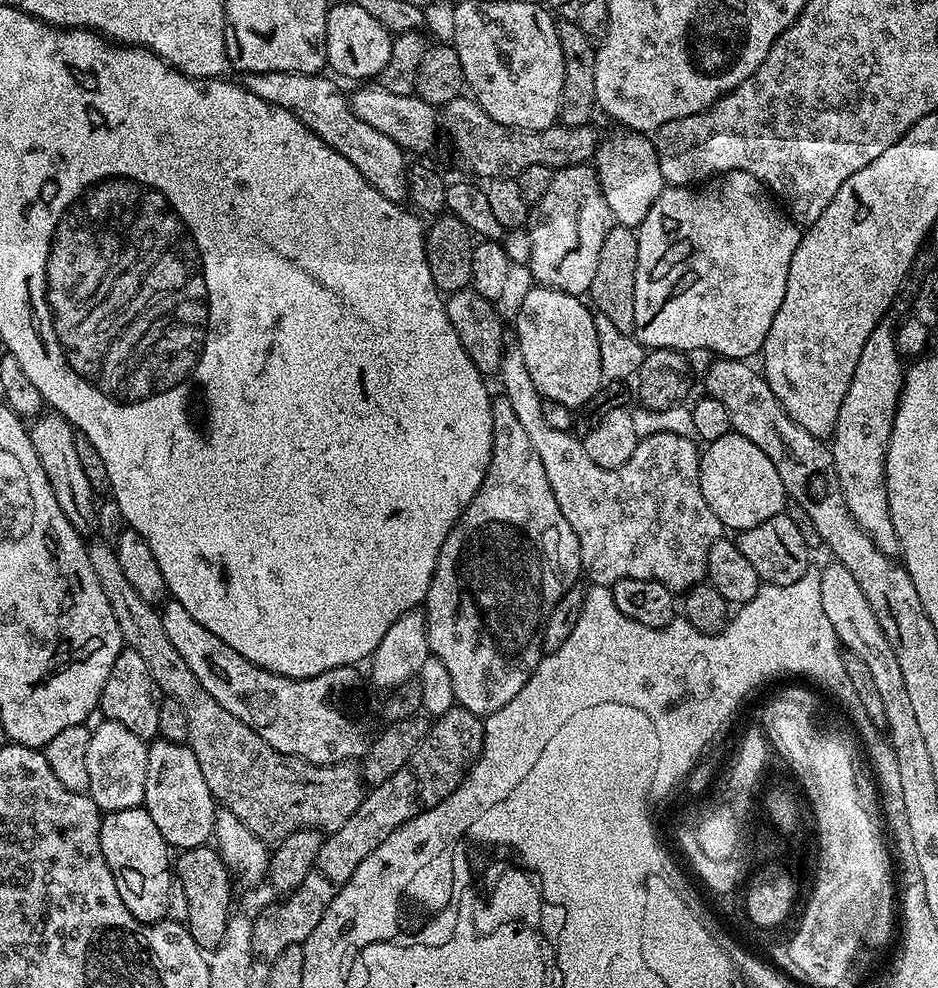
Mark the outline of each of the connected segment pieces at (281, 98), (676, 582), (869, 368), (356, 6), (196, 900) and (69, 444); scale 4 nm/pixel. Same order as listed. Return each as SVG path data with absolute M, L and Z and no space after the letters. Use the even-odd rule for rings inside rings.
M253 72L243 77L242 83L246 90L250 90L250 94L262 98L262 102L282 106L282 110L294 114L294 118L298 118L314 135L322 138L322 142L326 142L326 146L338 150L338 154L342 154L342 158L346 158L346 162L350 162L354 166L354 170L358 170L358 174L362 174L362 178L366 178L366 182L370 182L370 186L374 186L374 190L378 190L378 194L397 202L407 201L408 164L404 149L399 148L390 138L386 138L386 134L374 130L374 126L362 122L362 118L358 118L358 114L354 114L349 97L336 92L335 82L337 83L337 81L335 79L327 80L326 77L327 75L324 74L311 76L297 72Z
M518 346L505 347L500 363L498 379L502 394L514 406L518 422L526 429L538 458L542 458L542 467L546 469L546 478L550 478L550 490L566 514L566 522L574 530L580 547L580 566L585 577L589 576L592 584L611 586L622 578L646 578L657 580L671 588L673 593L683 594L695 584L707 577L706 558L714 541L721 539L722 525L718 515L714 514L699 486L699 466L701 449L696 449L697 441L690 436L679 436L673 432L659 432L643 437L637 443L630 462L617 468L603 468L590 458L586 458L584 445L572 432L554 430L542 418L544 397L534 386L530 370L526 370L526 361Z
M891 319L881 320L878 326L866 338L866 346L862 346L862 355L858 357L858 366L854 366L854 378L850 378L850 390L846 390L846 398L842 398L842 406L838 410L838 422L830 437L830 447L834 458L834 470L838 474L838 482L842 490L842 498L846 498L846 506L858 522L858 526L887 556L895 557L900 550L900 543L894 534L894 522L890 522L890 506L884 485L884 459L890 442L892 419L896 413L896 404L900 401L900 389L904 384L905 369L900 368L902 357L896 350L896 324Z
M359 2L352 4L333 3L328 10L326 18L326 54L328 55L327 67L337 72L335 75L349 76L356 82L368 82L371 78L379 77L380 71L390 62L390 50L394 37L387 32L371 14L362 10Z
M215 847L186 848L174 860L174 876L182 882L182 890L186 890L186 906L190 906L190 918L187 922L188 933L194 938L197 946L205 950L217 948L226 934L226 922L231 918L232 879L224 859Z
M55 410L45 411L30 424L34 454L38 454L42 470L46 470L46 478L54 490L54 498L58 498L58 506L62 506L62 514L74 531L79 532L81 537L88 538L88 535L92 536L97 531L98 500L90 486L90 478L86 478L86 470L82 470L78 459L78 449L74 446L76 434L76 429L64 413Z

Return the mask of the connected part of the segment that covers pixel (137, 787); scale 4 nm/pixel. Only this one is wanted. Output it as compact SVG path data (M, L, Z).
M101 719L97 728L90 731L90 747L86 750L86 770L90 777L87 795L100 808L101 813L130 810L143 805L146 794L146 762L148 761L148 744L138 734L133 734L113 720Z

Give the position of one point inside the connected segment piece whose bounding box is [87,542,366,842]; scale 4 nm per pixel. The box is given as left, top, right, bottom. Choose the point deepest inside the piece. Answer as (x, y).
(273, 794)

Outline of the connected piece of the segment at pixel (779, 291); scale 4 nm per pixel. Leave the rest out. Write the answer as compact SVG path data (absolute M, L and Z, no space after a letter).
M725 172L717 175L711 182L703 186L668 186L658 194L657 200L650 206L646 218L639 224L638 238L638 270L634 274L634 335L645 349L672 348L676 352L693 354L692 352L716 352L717 357L726 360L748 360L759 353L766 342L766 334L770 334L770 322L774 322L774 314L782 306L782 298L786 298L786 278L790 274L790 258L794 258L794 250L798 250L798 242L802 235L801 225L786 214L779 203L771 200L771 195L764 196L765 185L761 184L754 174L749 172Z

